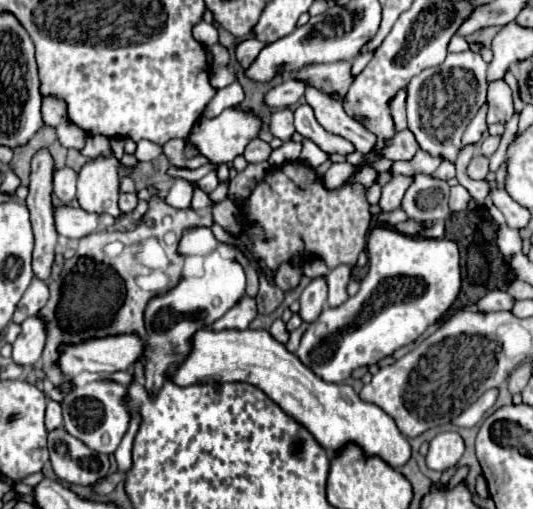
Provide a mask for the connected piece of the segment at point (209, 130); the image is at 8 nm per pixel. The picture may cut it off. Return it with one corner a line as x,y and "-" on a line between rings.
236,106
236,108
226,108
216,118
202,116
202,120
198,120
198,124
194,124
194,128
190,130
190,136
186,138
186,142
194,146
200,156
208,158
210,164
222,166
222,164
232,164
236,156
242,156
248,142
260,136
260,130
262,130
260,116
252,110
242,110
240,106

